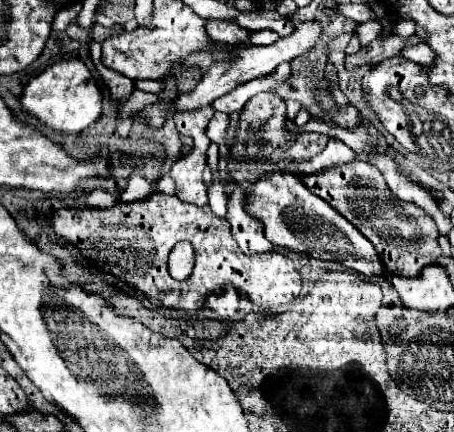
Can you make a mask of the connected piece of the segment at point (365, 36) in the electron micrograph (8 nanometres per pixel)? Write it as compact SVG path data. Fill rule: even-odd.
M370 20L360 24L357 32L360 39L361 47L367 46L373 39L377 38L382 30L382 25L377 20Z

